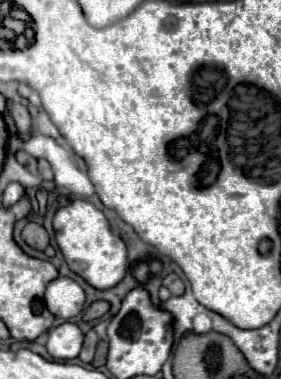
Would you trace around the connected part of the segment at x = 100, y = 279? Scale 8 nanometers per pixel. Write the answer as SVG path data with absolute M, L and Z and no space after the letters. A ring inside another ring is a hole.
M72 199L68 205L54 213L56 243L68 263L68 267L86 279L96 289L110 289L118 285L126 273L126 245L110 231L108 219L90 201Z

